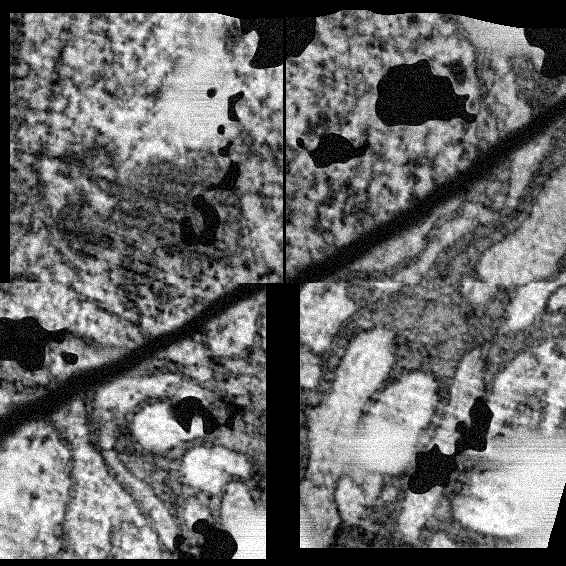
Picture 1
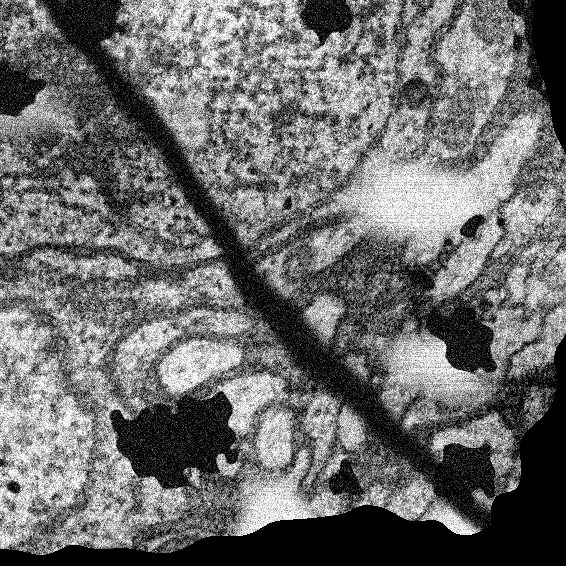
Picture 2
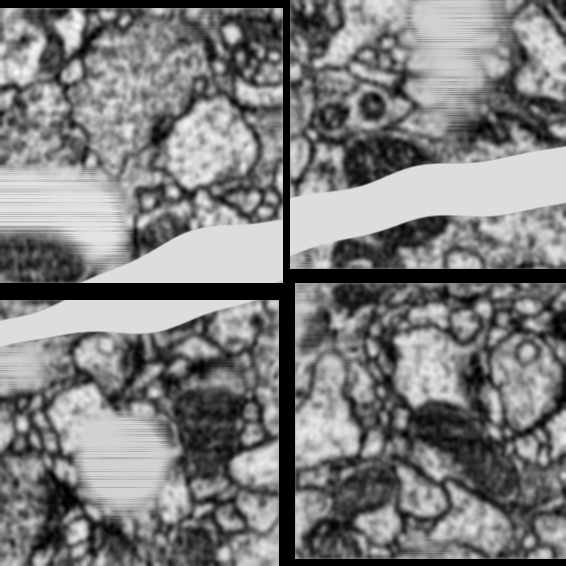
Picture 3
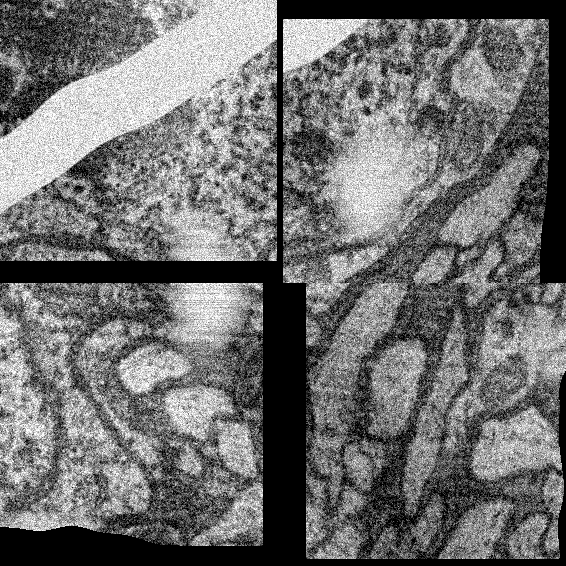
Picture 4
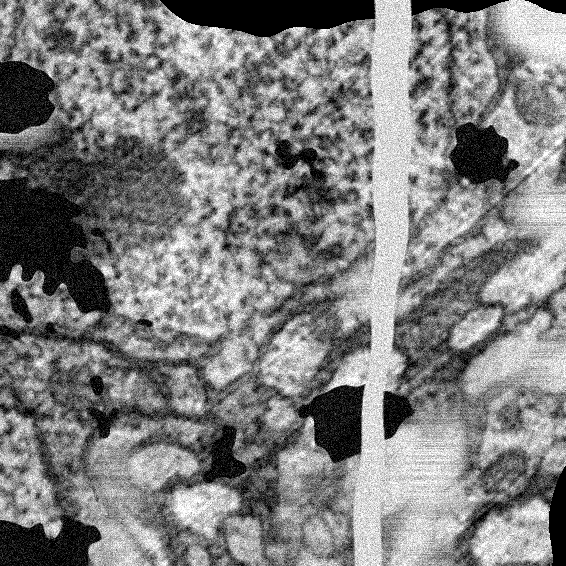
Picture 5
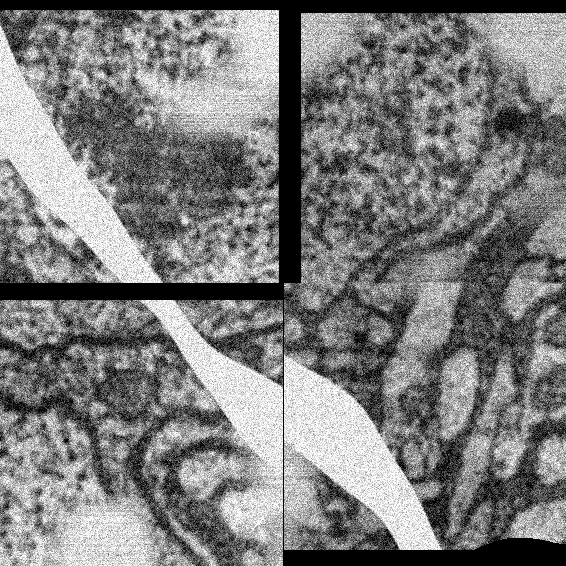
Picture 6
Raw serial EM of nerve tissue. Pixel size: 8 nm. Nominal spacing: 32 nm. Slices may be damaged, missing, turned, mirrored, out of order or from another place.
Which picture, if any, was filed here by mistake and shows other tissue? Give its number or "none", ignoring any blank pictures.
3

